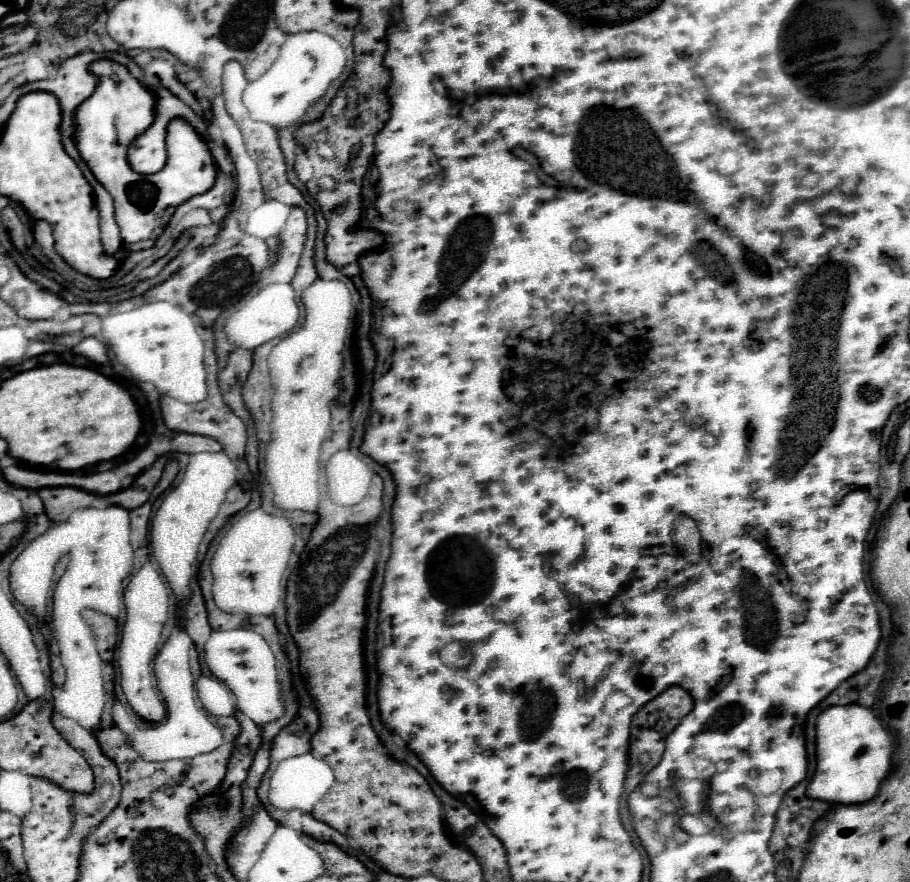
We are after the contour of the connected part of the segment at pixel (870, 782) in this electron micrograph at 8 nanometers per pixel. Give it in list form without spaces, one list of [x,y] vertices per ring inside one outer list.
[[[859,704],[831,706],[817,718],[817,770],[807,796],[837,804],[871,800],[891,766],[891,738],[869,708]]]

